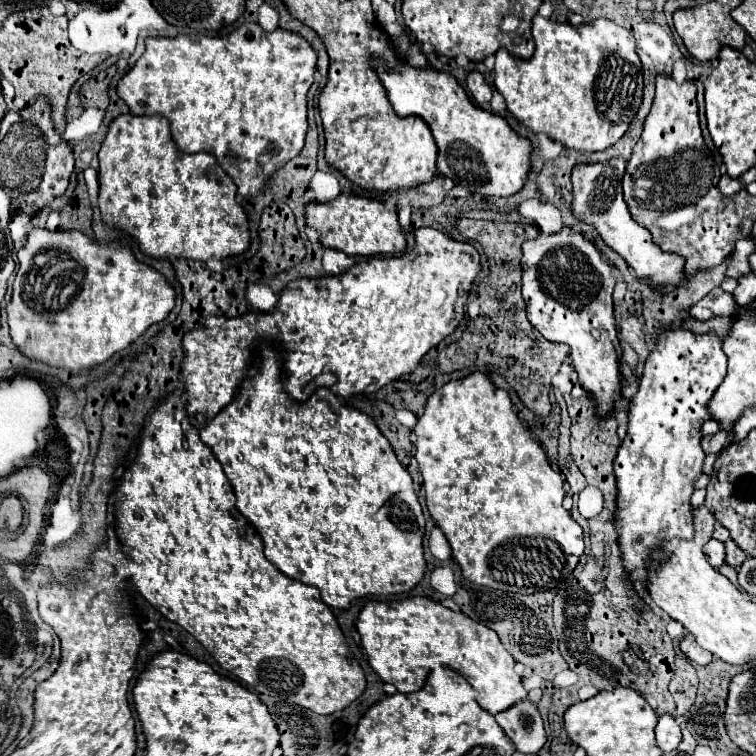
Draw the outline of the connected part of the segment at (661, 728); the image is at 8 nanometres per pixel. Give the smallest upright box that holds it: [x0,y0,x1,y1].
[656,713,682,753]

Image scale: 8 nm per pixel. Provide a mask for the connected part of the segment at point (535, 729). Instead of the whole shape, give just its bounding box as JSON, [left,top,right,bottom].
[496,699,546,753]

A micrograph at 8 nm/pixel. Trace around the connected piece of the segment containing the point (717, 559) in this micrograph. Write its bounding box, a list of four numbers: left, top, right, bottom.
[704,539,724,567]

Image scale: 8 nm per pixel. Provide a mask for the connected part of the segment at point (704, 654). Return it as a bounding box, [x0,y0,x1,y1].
[678,633,714,665]

